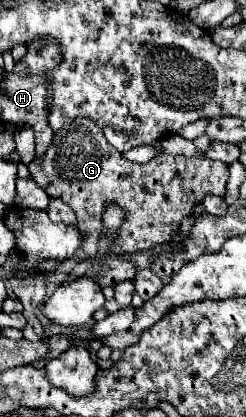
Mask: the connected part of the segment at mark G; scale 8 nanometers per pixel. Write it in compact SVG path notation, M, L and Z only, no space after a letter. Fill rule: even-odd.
M75 119L57 131L49 151L35 157L29 163L29 171L31 179L37 181L49 197L61 199L75 211L77 225L85 235L83 251L89 257L97 255L97 239L103 227L101 221L105 205L117 203L127 211L127 219L111 249L119 255L129 255L171 241L173 231L181 225L181 219L193 213L193 207L203 201L205 193L219 197L225 195L225 183L229 177L225 163L203 155L159 155L143 165L131 163L105 141L101 129L91 119Z

